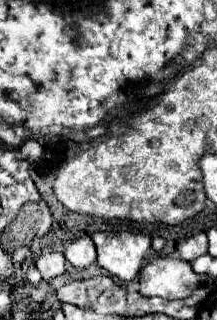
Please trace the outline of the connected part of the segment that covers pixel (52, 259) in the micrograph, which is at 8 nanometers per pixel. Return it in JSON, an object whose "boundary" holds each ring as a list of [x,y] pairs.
{"boundary":[[[44,253],[36,261],[36,269],[40,271],[40,275],[44,279],[52,279],[52,277],[62,275],[66,271],[64,265],[66,265],[66,259],[62,253]]]}

